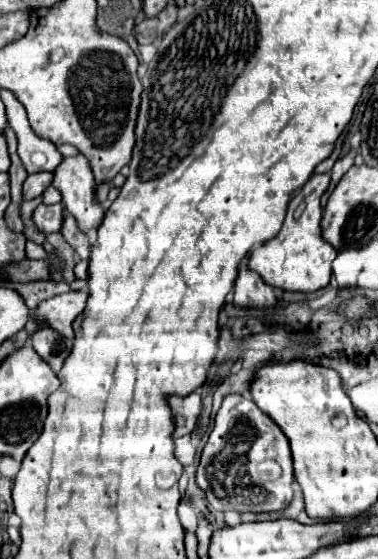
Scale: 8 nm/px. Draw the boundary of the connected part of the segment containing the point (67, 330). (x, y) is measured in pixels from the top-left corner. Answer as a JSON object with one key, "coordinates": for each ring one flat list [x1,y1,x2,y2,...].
{"coordinates":[[70,291,42,301,26,323,26,331,32,335,38,327,50,327,60,335,74,337,72,323,84,311,86,295,80,291]]}

